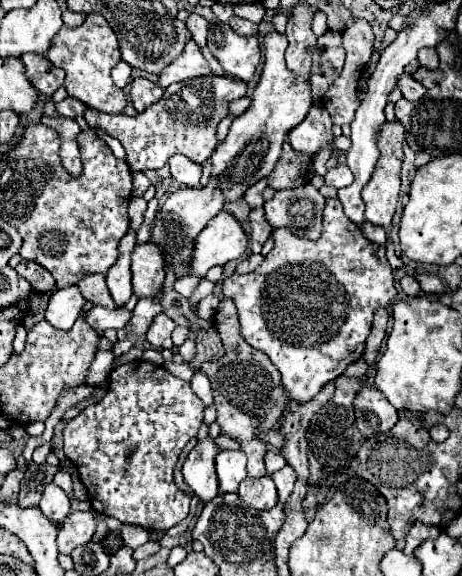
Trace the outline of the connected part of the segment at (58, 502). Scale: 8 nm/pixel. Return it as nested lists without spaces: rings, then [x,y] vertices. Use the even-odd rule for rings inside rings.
[[[49,483],[41,495],[39,509],[49,521],[61,523],[61,519],[65,519],[67,513],[71,511],[71,503],[61,487],[57,487],[55,483]]]

